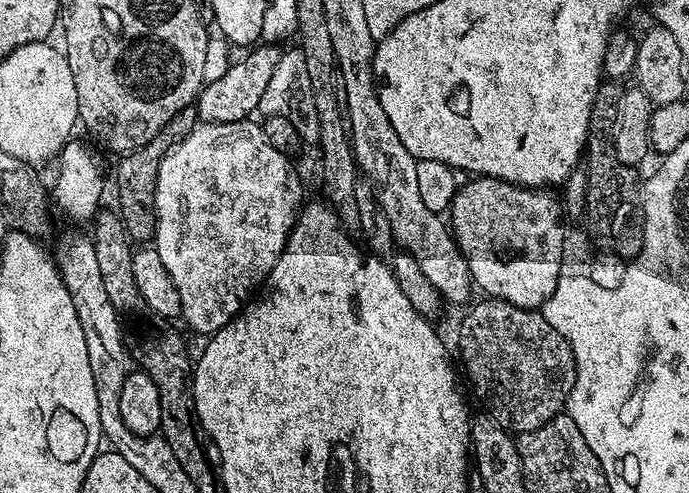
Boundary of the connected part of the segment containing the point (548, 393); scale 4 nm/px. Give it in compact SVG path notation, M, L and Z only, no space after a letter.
M484 298L481 304L475 304L467 309L469 312L460 324L460 356L464 359L464 368L473 386L488 403L487 411L493 420L513 434L546 426L546 422L565 411L570 390L574 390L576 359L570 342L558 334L550 322L546 322L543 311L514 306L495 298Z

